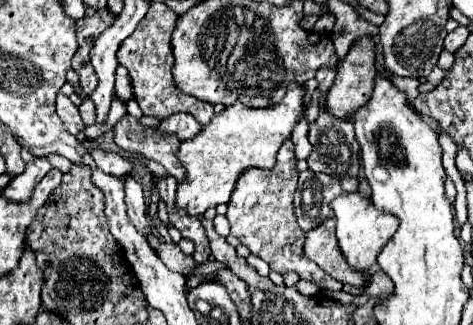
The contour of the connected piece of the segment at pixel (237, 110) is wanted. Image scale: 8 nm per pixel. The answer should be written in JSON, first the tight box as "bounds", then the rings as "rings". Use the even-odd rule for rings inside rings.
{"bounds":[175,83,303,217],"rings":[[[289,83],[289,89],[279,105],[267,109],[249,109],[243,103],[225,107],[223,113],[215,115],[211,123],[203,125],[199,135],[181,141],[177,159],[185,167],[187,175],[177,185],[175,207],[185,209],[191,217],[203,215],[209,207],[219,203],[229,203],[231,191],[237,177],[249,169],[271,169],[275,165],[275,155],[281,143],[291,135],[293,125],[303,113],[303,87],[299,83]]]}

